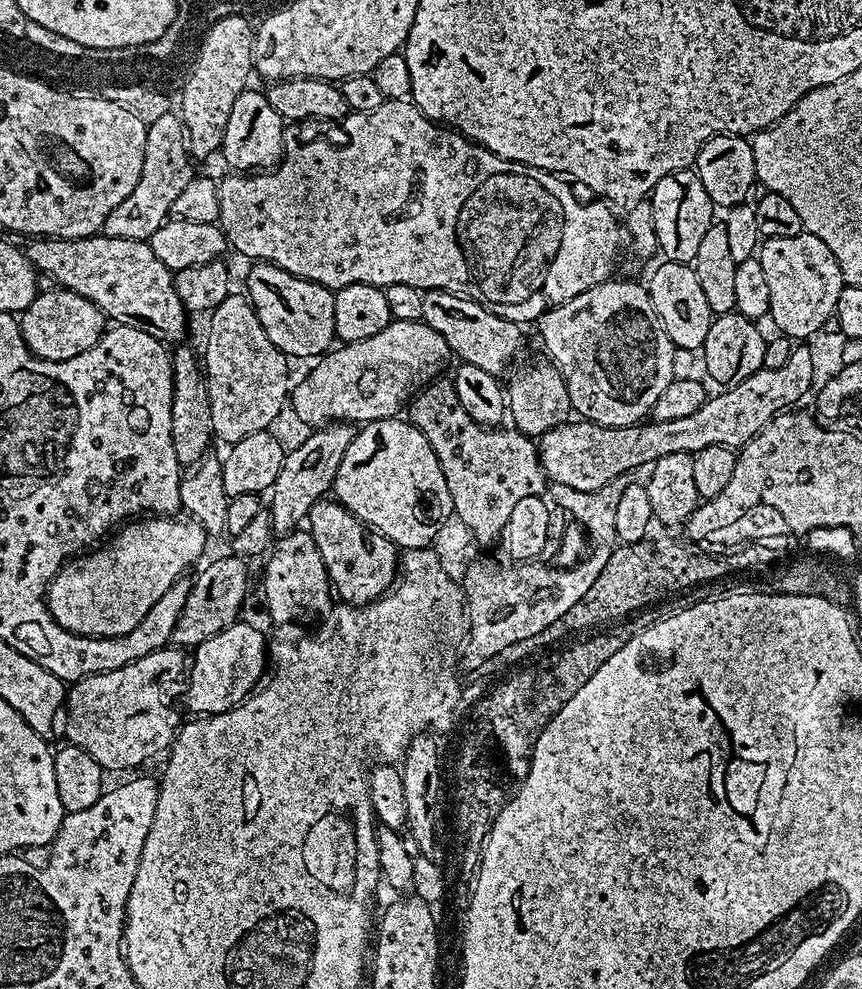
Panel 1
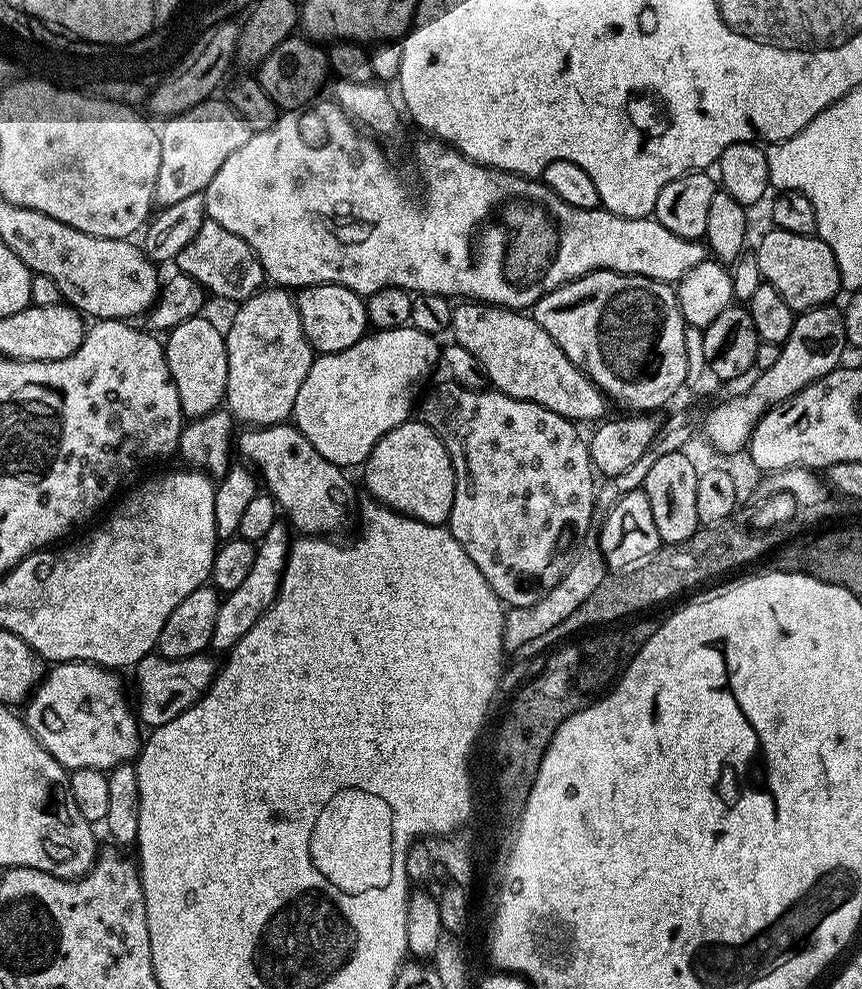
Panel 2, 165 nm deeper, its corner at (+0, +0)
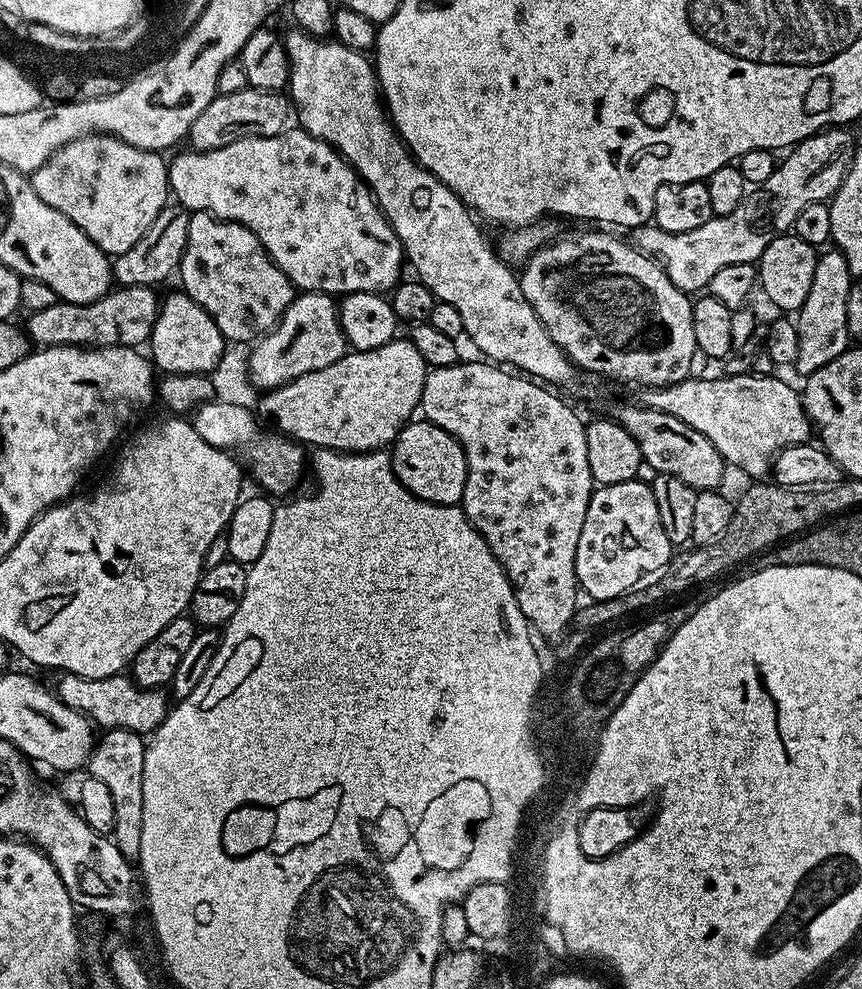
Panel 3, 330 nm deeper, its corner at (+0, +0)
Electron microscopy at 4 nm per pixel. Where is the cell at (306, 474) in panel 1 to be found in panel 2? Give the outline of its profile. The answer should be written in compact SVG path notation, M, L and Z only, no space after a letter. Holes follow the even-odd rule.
M278 522L274 526L270 526L266 538L262 538L256 544L254 566L250 566L250 574L246 574L246 578L239 584L238 590L227 593L221 599L210 645L213 653L227 654L231 652L235 644L242 642L242 638L246 638L250 626L254 626L254 622L258 622L258 618L262 618L265 610L276 601L276 595L284 577L284 568L288 565L288 549L290 547L288 532L290 533L290 528L287 523Z

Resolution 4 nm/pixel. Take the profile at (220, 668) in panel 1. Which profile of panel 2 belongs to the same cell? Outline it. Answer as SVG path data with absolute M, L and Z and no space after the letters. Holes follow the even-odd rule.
M159 654L143 656L134 666L134 673L136 672L134 711L139 723L149 729L161 728L166 726L166 722L178 718L178 714L198 703L208 693L208 688L216 679L218 664L211 658L213 659L208 654L177 660Z

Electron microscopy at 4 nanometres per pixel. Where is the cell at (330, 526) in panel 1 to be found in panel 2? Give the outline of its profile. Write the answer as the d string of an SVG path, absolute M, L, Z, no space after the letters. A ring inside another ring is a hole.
M291 423L249 427L241 436L239 433L235 437L234 448L258 473L263 487L264 484L268 487L265 488L267 495L276 501L283 519L295 531L297 528L297 533L311 536L336 534L351 516L353 519L357 507L356 492L344 477L347 476L345 469L322 458L322 454L310 446L304 433Z

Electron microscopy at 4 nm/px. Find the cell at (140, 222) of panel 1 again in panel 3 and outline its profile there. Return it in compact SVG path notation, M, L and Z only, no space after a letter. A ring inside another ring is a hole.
M243 88L234 94L216 95L194 118L194 126L190 126L186 140L195 151L209 152L211 148L230 146L230 142L238 142L255 136L277 136L285 131L290 120L290 104L287 99L283 100L280 92L263 92L257 88Z

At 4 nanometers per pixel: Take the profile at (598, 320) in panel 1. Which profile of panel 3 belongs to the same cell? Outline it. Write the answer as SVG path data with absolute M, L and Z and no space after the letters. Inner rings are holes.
M596 230L600 232L580 232L577 236L564 236L553 239L544 245L531 256L523 265L519 273L520 289L522 294L526 294L526 302L534 306L534 314L546 326L550 338L559 348L568 355L569 360L577 368L588 374L595 374L597 377L609 376L612 380L621 380L624 384L641 384L641 389L665 388L671 384L677 384L683 380L689 379L688 371L690 370L690 357L696 351L694 342L694 318L692 317L692 300L689 293L684 292L681 288L676 288L674 282L664 273L664 269L652 260L645 252L639 252L635 244L627 239L619 240L616 236L611 236L611 231Z

